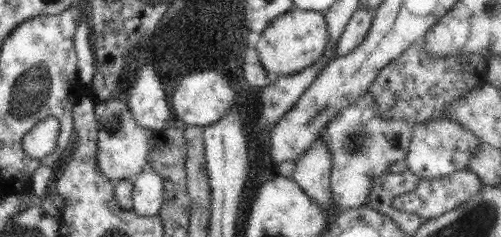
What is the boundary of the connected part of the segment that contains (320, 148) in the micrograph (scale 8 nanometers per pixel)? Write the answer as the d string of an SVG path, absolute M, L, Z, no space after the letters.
M322 132L311 146L308 152L298 157L295 161L296 169L292 173L292 179L310 197L316 205L320 205L324 211L331 211L332 191L330 191L330 179L332 159L327 144L321 140Z

